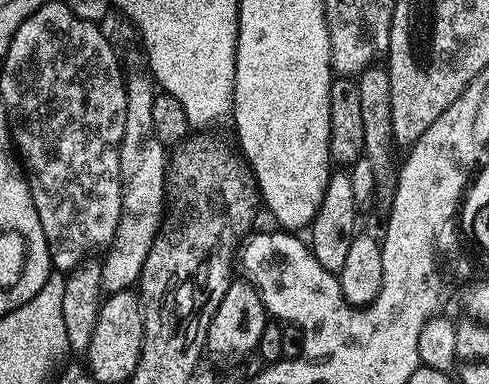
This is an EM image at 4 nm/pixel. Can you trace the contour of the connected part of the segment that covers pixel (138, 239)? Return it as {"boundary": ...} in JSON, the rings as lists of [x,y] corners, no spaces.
{"boundary":[[[143,74],[126,78],[124,136],[122,143],[118,145],[120,213],[114,223],[114,239],[105,251],[106,258],[101,259],[102,289],[107,295],[129,290],[141,279],[144,260],[152,248],[164,217],[168,150],[152,128],[152,100],[156,86]]]}

